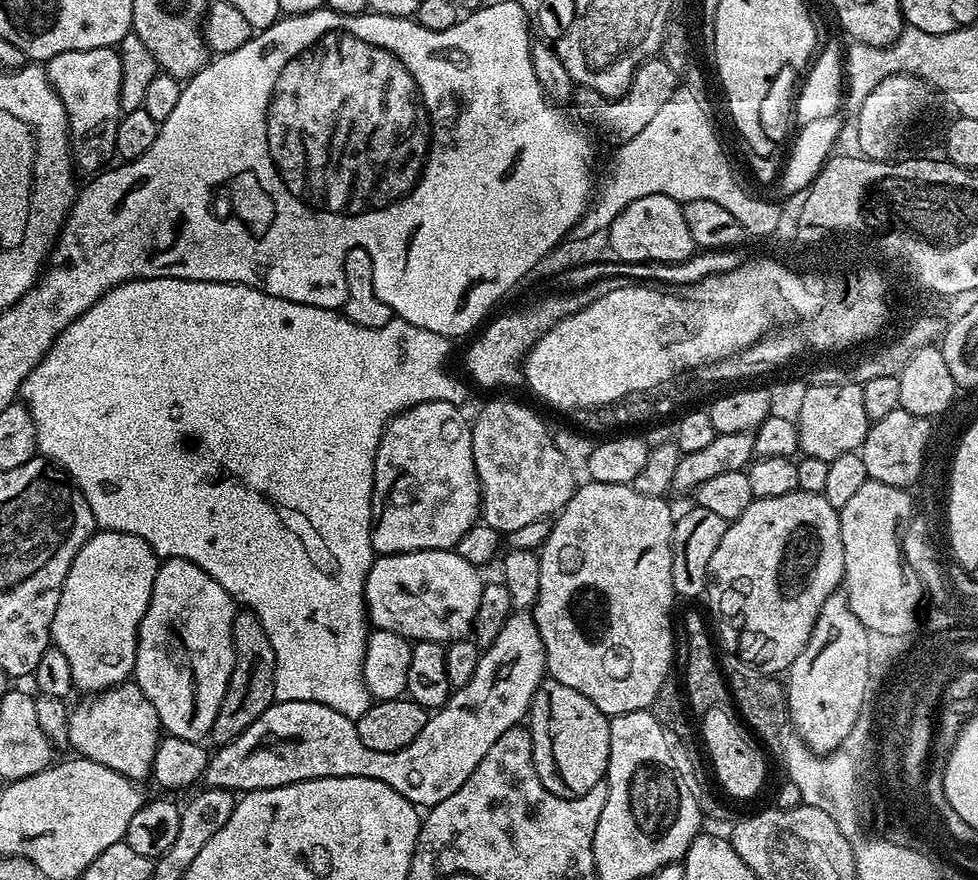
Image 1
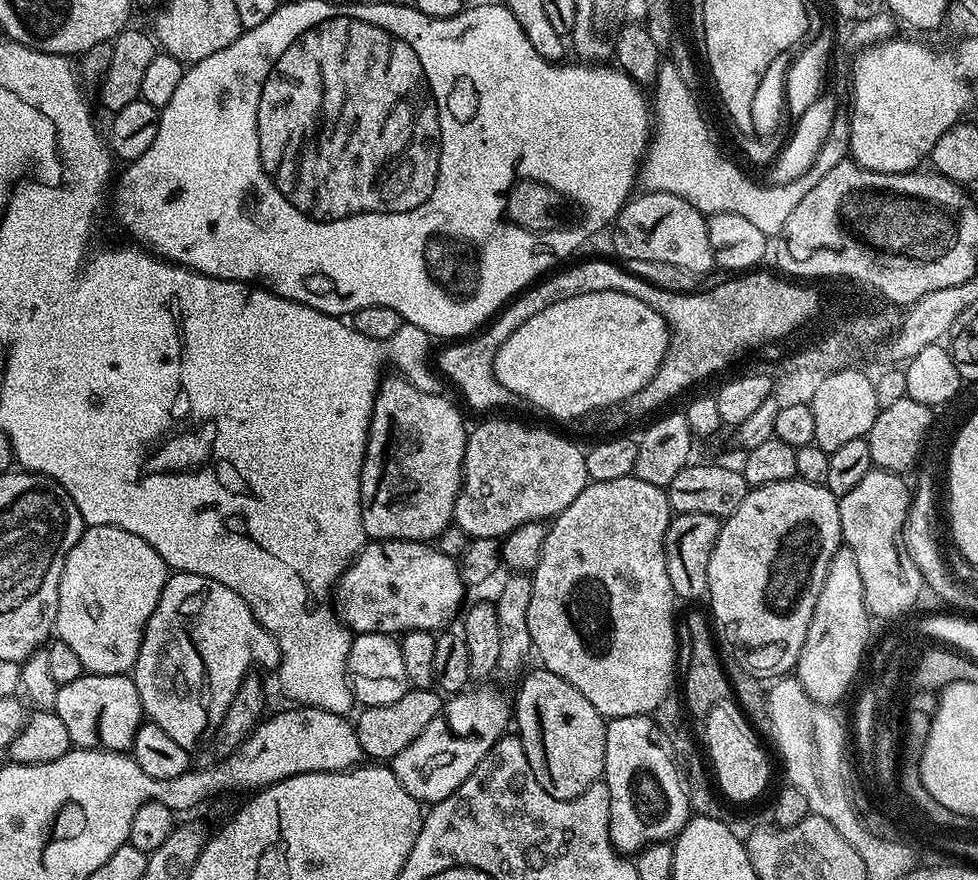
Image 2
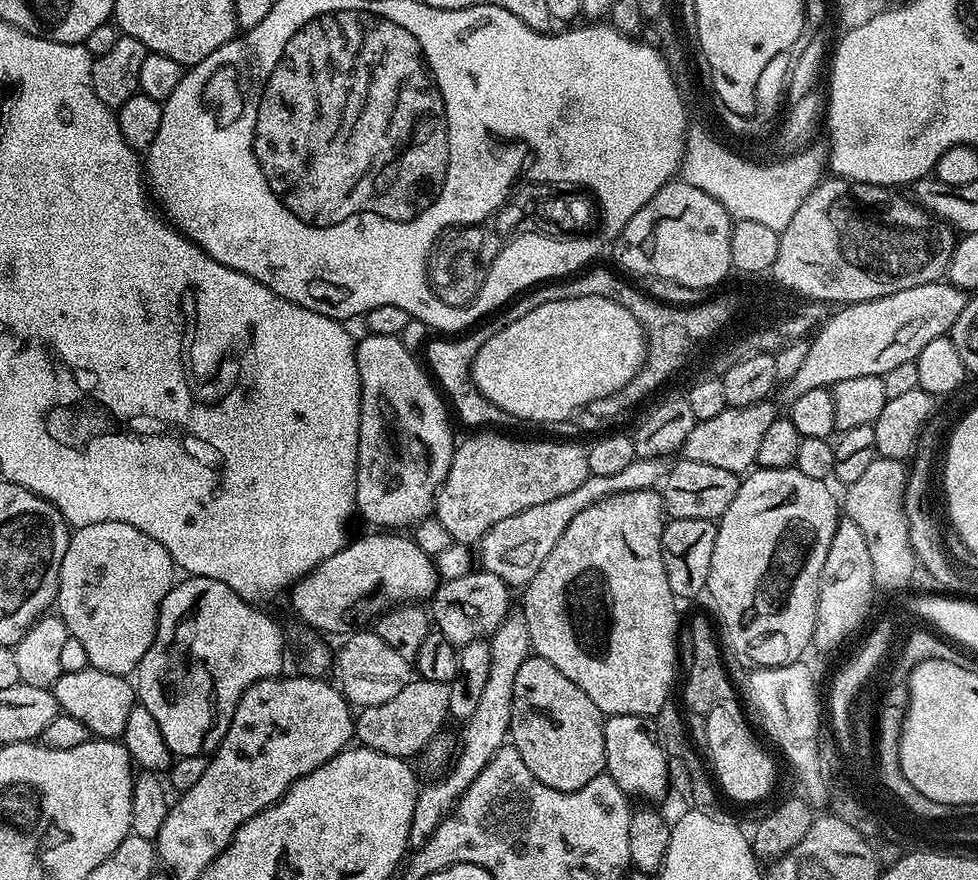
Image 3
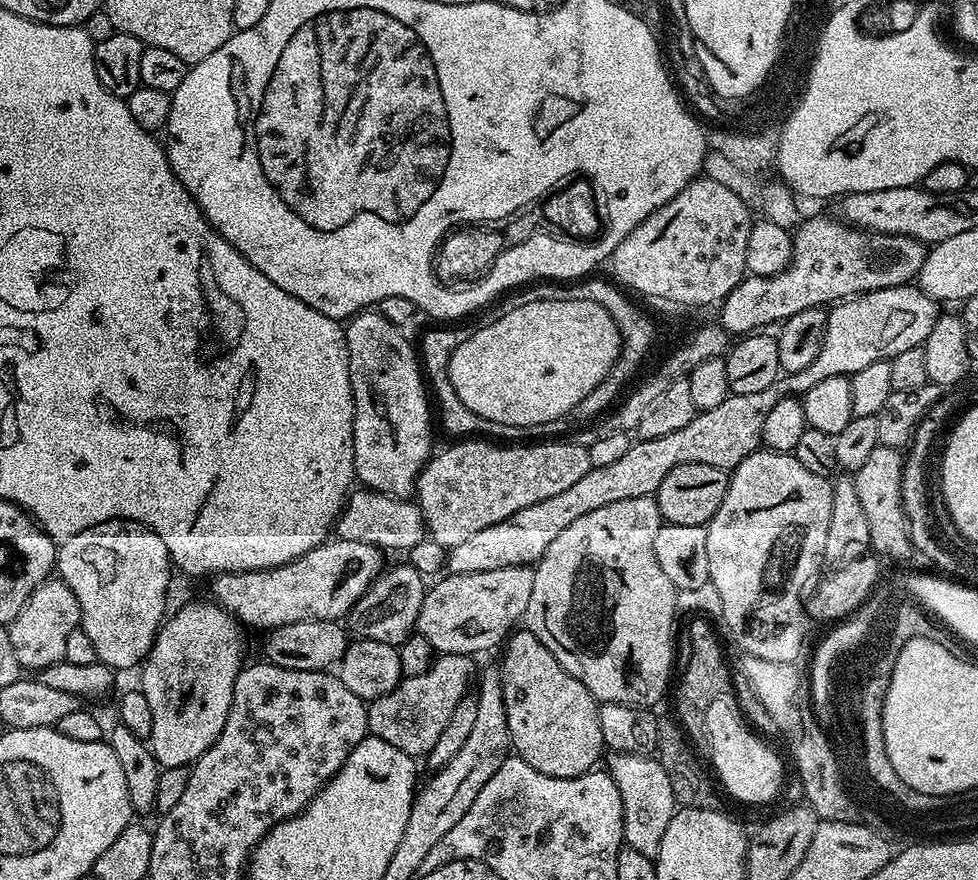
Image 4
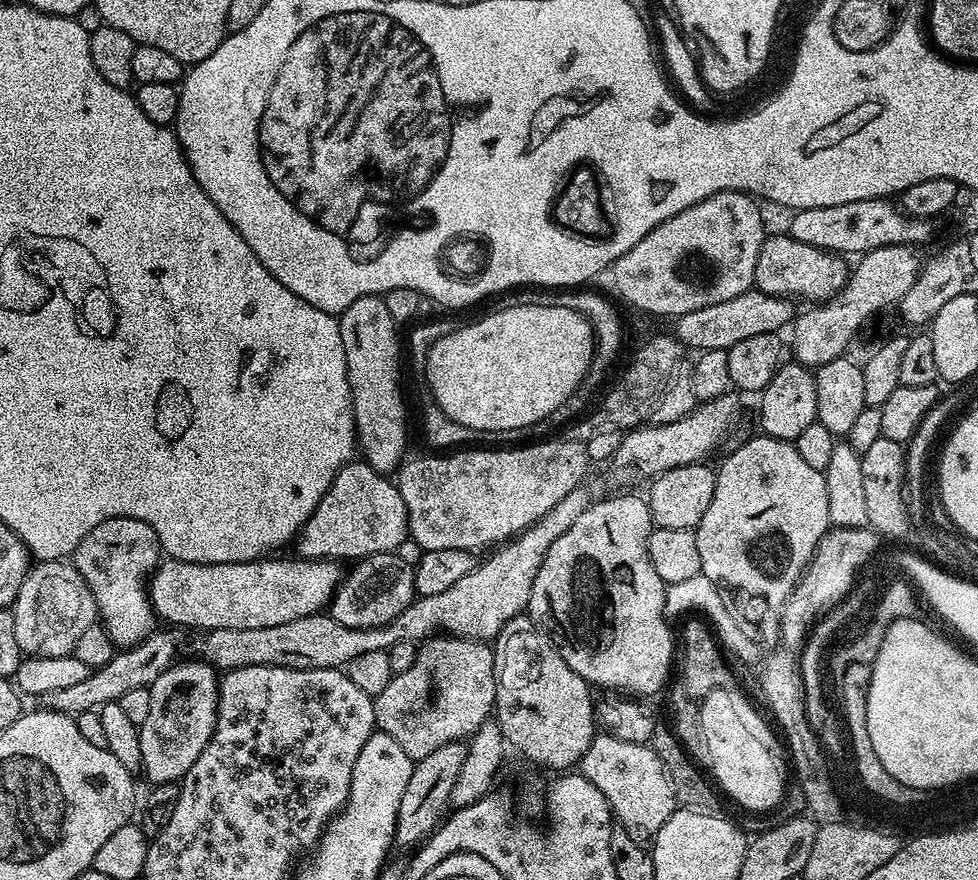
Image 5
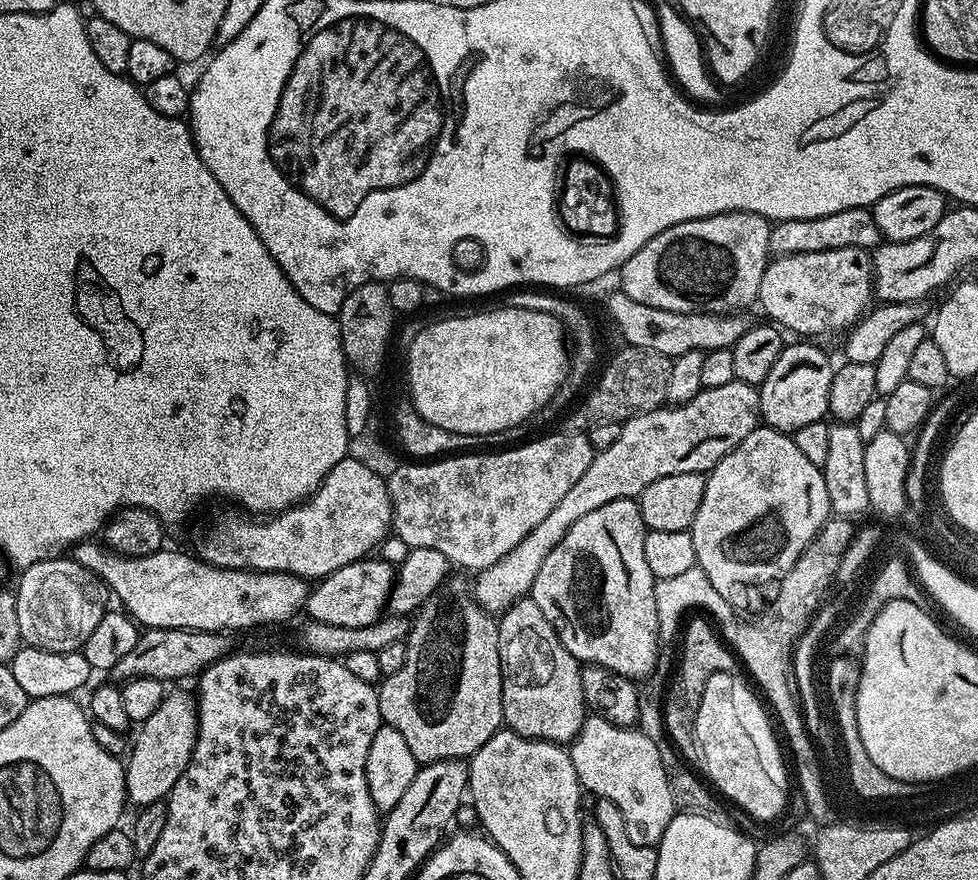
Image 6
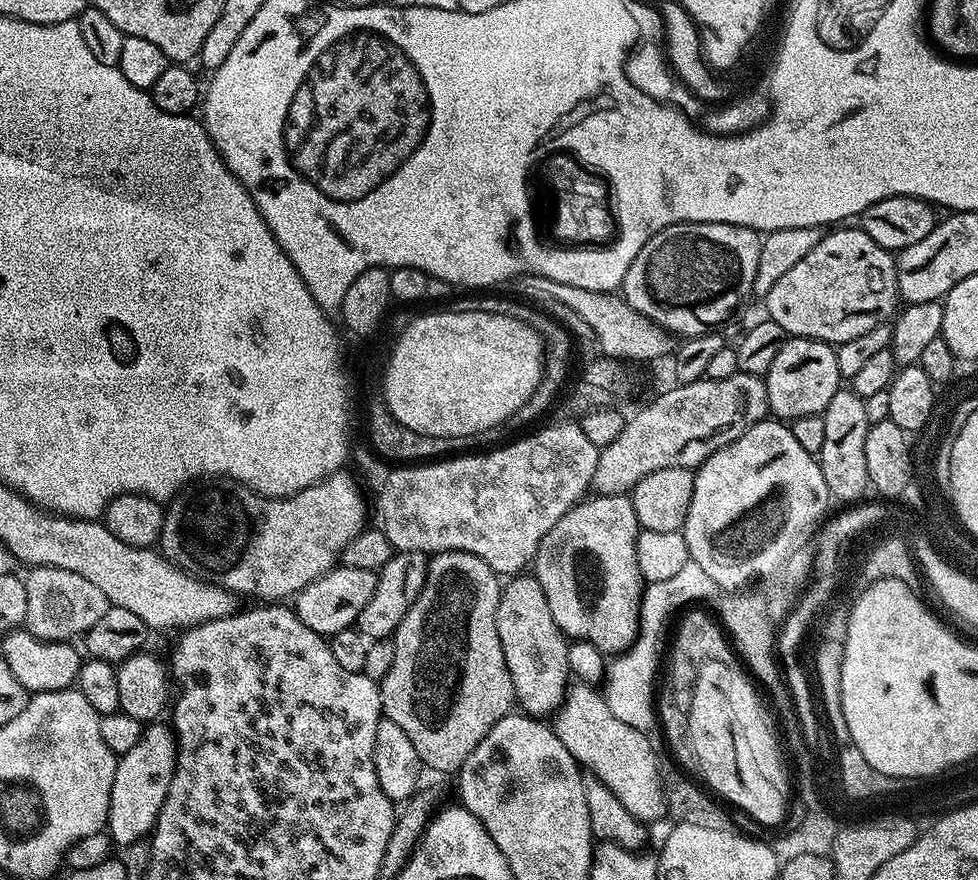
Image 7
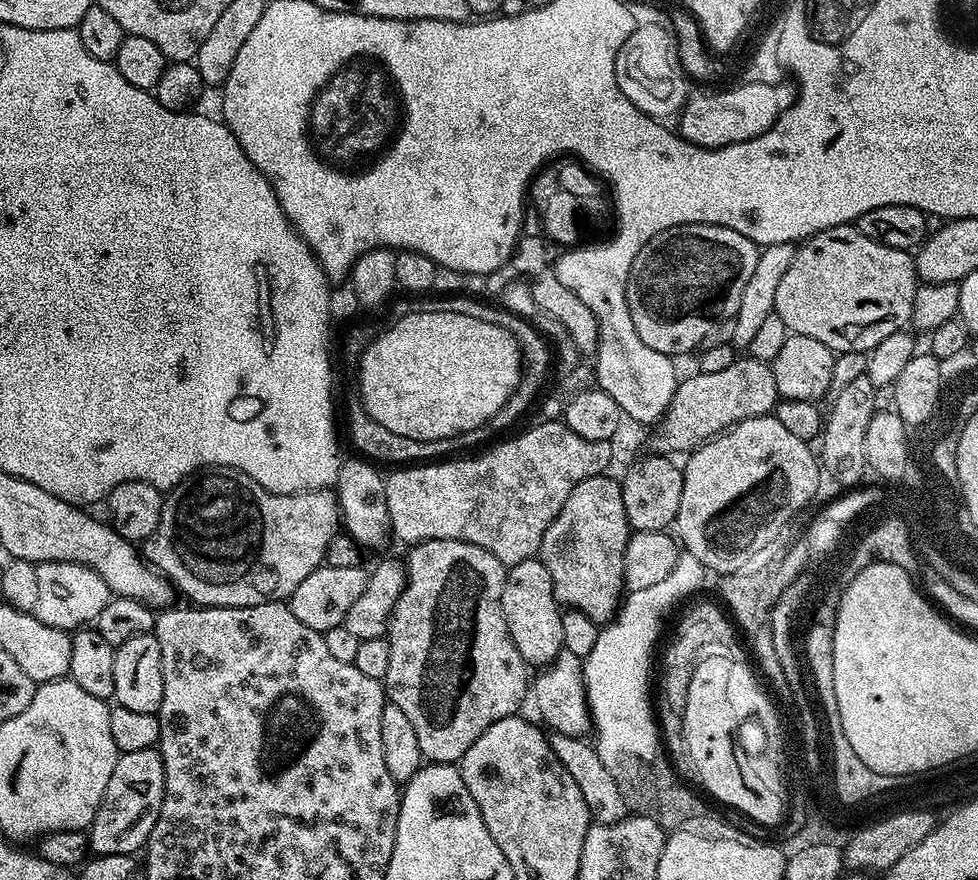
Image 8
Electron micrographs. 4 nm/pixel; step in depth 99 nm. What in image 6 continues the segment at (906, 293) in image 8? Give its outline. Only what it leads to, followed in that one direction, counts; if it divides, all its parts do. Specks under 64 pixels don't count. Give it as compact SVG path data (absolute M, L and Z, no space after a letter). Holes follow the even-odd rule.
M839 248L838 250L818 250L769 259L766 270L762 274L758 304L759 307L764 307L765 314L769 316L765 317L773 325L789 333L790 331L797 332L800 335L797 337L800 338L820 338L816 336L824 336L827 332L841 331L840 333L843 333L851 329L852 325L865 315L866 309L873 303L873 300L874 269L869 249Z

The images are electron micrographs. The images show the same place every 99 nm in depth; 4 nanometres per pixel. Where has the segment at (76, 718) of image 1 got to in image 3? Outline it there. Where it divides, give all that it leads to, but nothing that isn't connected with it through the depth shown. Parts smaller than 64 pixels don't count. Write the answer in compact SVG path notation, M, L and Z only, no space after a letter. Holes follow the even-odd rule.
M89 666L86 670L74 670L63 672L51 686L54 698L60 704L61 713L70 718L78 718L82 726L86 726L89 733L96 738L120 738L126 730L126 718L130 718L132 705L137 703L138 697L134 691L134 684L131 679L119 676L118 674L106 674L106 670L98 670Z

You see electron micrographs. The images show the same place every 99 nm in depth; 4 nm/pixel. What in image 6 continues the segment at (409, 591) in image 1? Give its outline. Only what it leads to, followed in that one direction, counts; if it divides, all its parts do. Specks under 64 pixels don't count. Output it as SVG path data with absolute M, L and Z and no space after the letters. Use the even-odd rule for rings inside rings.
M89 538L80 541L71 549L71 559L77 560L79 564L86 570L90 570L99 578L101 584L113 597L117 596L121 600L123 611L127 612L137 625L143 626L145 629L149 628L189 628L190 630L198 630L199 632L221 632L229 630L228 628L256 628L259 624L280 624L283 620L288 620L291 616L301 615L302 609L307 605L308 593L310 591L309 581L302 576L291 576L289 572L250 572L247 568L219 568L213 564L205 564L203 560L197 558L195 555L189 554L187 556L184 552L168 552L169 550L161 550L158 552L151 552L145 556L122 556L118 552L113 552L111 548L105 546L103 543L97 542L95 539Z

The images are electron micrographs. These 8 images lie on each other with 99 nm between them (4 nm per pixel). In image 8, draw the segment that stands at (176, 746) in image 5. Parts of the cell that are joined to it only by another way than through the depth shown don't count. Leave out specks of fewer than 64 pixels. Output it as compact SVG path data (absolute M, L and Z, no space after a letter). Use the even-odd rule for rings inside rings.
M156 748L121 752L116 757L114 774L110 774L110 786L106 786L106 794L92 819L92 827L87 829L88 843L91 851L97 856L122 854L132 856L136 851L147 845L150 834L160 817L162 802L164 801L164 763Z

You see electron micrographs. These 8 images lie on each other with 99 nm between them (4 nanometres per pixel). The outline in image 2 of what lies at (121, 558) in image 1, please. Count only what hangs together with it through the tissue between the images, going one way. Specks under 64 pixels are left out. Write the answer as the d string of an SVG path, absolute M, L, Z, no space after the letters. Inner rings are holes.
M88 526L80 535L80 541L66 554L66 566L58 586L58 610L54 621L55 635L74 654L78 654L85 673L118 674L127 673L138 658L140 643L148 625L154 606L168 581L170 569L165 560L138 534L122 530L118 526Z

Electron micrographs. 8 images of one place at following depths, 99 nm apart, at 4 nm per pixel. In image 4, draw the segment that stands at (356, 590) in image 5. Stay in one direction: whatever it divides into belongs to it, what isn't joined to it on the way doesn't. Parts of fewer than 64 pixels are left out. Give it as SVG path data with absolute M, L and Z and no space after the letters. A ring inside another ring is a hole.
M407 562L396 564L387 572L388 569L377 576L366 594L362 594L362 598L356 601L356 605L348 612L346 624L353 633L356 631L365 640L399 646L406 637L416 632L416 619L418 610L422 610L426 580Z

